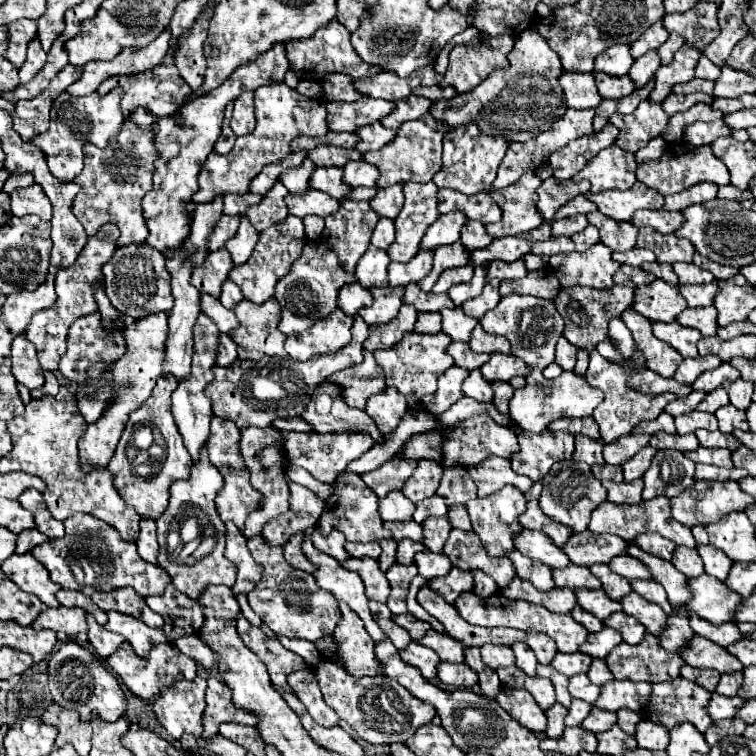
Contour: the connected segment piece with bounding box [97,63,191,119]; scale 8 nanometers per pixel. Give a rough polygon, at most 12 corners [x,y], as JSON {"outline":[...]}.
{"outline":[[173,63],[109,77],[97,89],[123,87],[121,109],[171,117],[191,93]]}

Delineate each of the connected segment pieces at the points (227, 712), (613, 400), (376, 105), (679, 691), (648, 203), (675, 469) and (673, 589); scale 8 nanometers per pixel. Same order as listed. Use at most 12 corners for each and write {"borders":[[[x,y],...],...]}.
{"borders":[[[207,679],[203,739],[219,733],[225,721],[259,725],[259,717],[237,709],[229,687]],[[591,353],[585,379],[605,393],[593,419],[603,443],[657,419],[671,393],[625,385],[629,369]],[[385,99],[329,101],[329,131],[355,131],[395,109]],[[695,681],[651,687],[645,715],[667,729],[689,721],[701,733],[713,723],[711,693]],[[637,181],[627,191],[587,193],[603,215],[631,221],[661,209],[663,195]],[[661,449],[643,475],[643,499],[693,485],[695,463]],[[637,549],[625,553],[639,559],[653,579],[665,587],[671,605],[689,599],[687,577],[669,561]]]}

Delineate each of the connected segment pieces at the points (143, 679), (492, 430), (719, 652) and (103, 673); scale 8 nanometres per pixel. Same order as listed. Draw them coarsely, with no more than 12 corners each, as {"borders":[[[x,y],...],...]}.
{"borders":[[[125,641],[107,663],[127,689],[153,701],[177,679],[197,675],[175,645],[147,659]],[[487,415],[445,429],[443,467],[511,459],[517,437]],[[695,635],[679,653],[721,675],[743,669],[725,647]],[[79,643],[49,659],[49,689],[81,721],[117,721],[125,693]]]}

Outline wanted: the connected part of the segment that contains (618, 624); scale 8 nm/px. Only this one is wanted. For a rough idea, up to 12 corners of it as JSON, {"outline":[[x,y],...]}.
{"outline":[[623,611],[609,615],[603,625],[617,629],[623,641],[637,645],[647,633]]}

